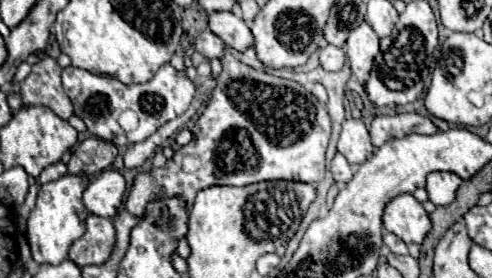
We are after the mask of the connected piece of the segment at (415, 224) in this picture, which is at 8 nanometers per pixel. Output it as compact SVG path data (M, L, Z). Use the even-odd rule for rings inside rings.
M400 194L384 210L384 228L406 244L422 244L432 224L422 204L412 194Z

